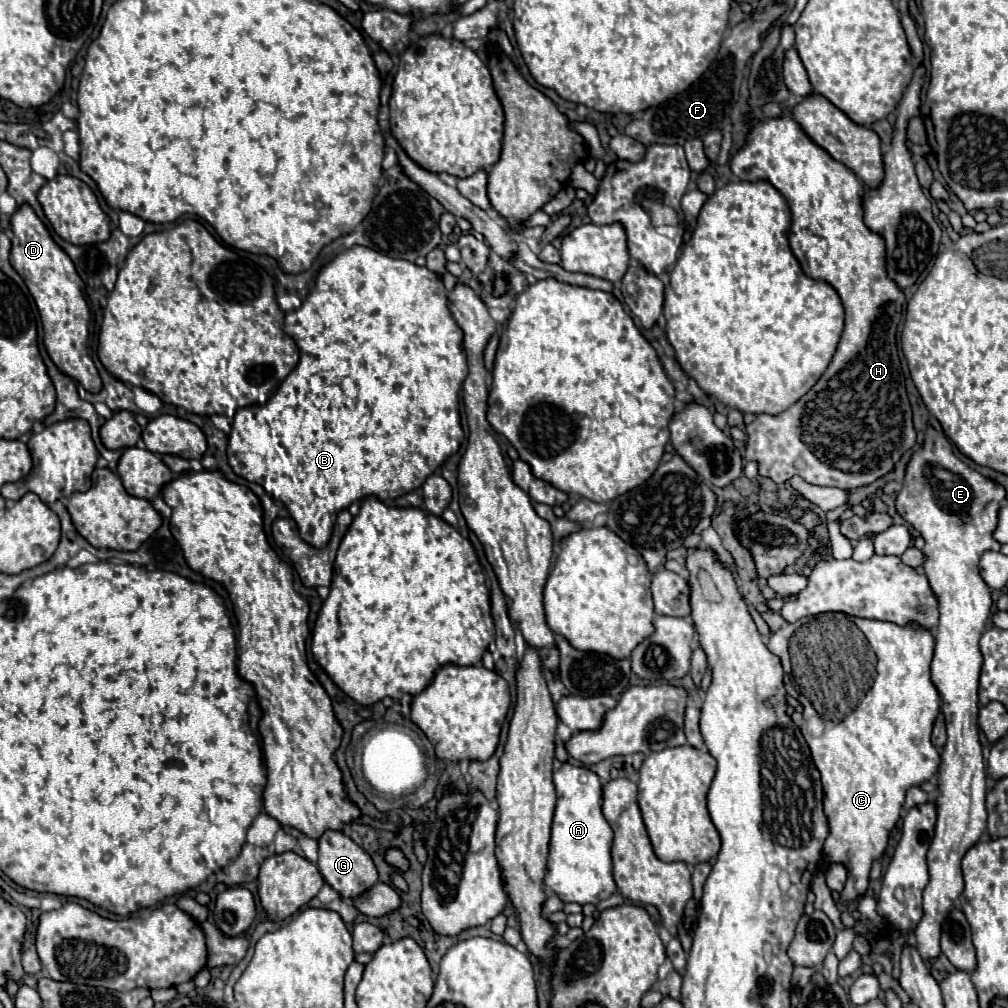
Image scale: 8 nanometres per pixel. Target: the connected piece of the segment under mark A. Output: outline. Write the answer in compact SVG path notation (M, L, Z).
M565 762L553 776L557 806L551 826L545 886L549 886L563 902L597 904L617 890L611 874L613 830L601 814L601 780L589 768L571 766L569 762Z

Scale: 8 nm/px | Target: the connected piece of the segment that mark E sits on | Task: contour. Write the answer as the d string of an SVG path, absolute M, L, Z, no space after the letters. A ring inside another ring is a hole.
M927 428L925 444L911 456L903 490L897 496L897 512L925 538L923 552L927 562L923 568L939 598L941 610L931 678L943 700L941 712L947 724L947 744L939 766L939 796L935 800L937 826L927 852L929 884L923 890L923 918L915 928L917 950L925 962L931 962L941 954L941 924L963 892L961 858L969 846L981 840L987 826L987 768L979 742L977 686L983 662L979 640L991 616L993 602L989 588L979 574L979 558L987 550L1001 550L1001 544L993 538L1001 500L1003 492L999 492L997 484L957 458L951 442L933 428Z

